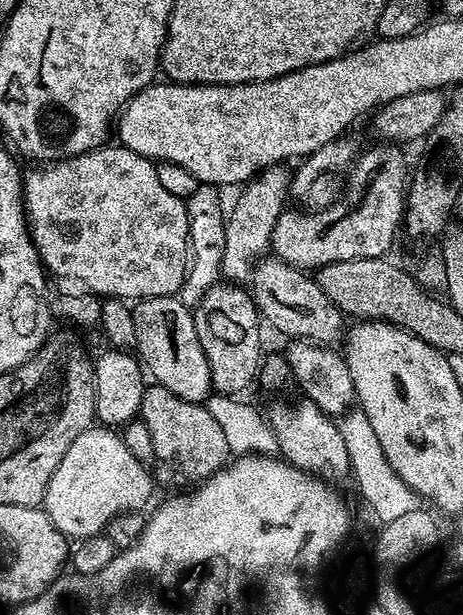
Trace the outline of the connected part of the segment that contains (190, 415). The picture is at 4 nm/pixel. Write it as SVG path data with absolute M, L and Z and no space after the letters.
M150 384L143 389L140 421L152 435L153 477L159 487L167 486L170 492L197 487L231 461L228 440L224 440L224 432L220 424L216 424L212 412L201 405L186 402L176 396L176 392L168 392L168 388Z

